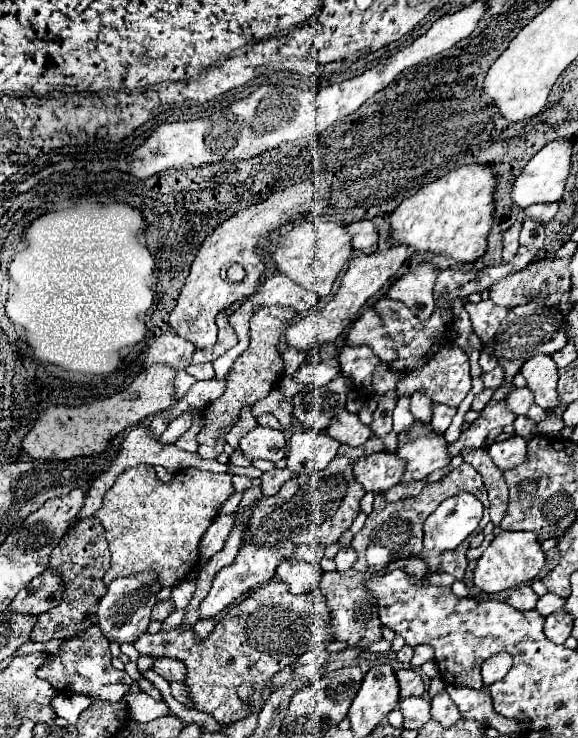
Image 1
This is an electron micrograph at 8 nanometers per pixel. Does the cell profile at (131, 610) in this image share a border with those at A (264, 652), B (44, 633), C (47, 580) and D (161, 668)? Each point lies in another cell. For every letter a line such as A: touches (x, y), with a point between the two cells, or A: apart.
A: touches (139, 636)
B: touches (99, 603)
C: apart
D: apart

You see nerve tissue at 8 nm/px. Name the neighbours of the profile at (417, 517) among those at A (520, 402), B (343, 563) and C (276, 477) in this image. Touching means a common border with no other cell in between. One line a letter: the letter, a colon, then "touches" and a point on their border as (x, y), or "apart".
A: apart
B: touches (356, 555)
C: apart

